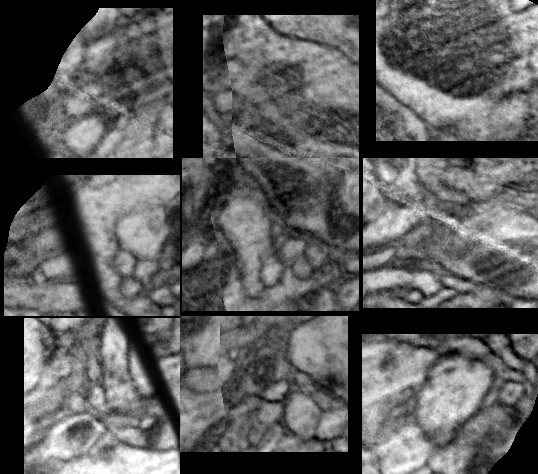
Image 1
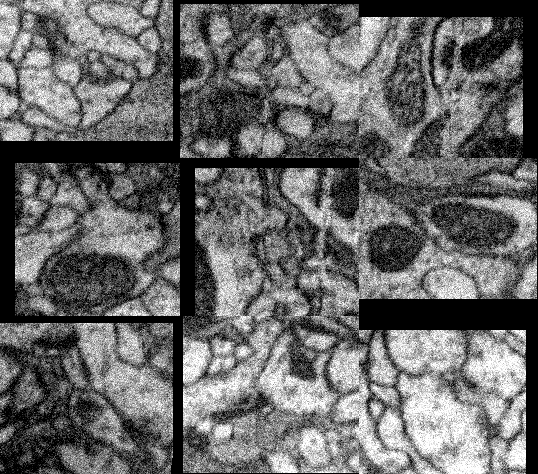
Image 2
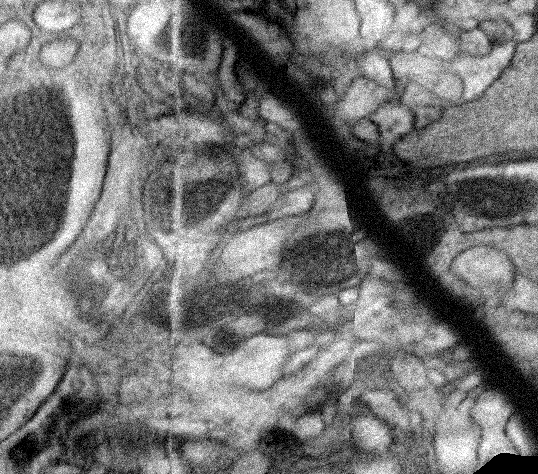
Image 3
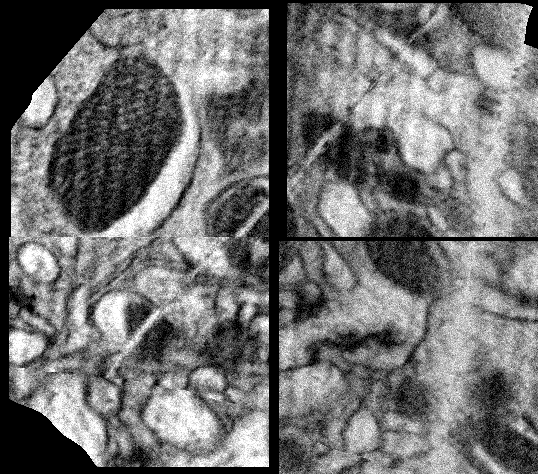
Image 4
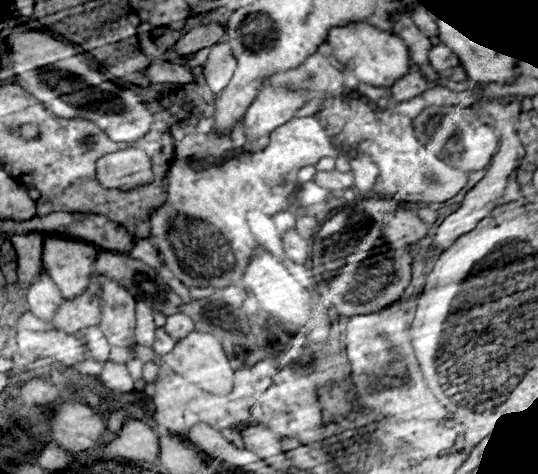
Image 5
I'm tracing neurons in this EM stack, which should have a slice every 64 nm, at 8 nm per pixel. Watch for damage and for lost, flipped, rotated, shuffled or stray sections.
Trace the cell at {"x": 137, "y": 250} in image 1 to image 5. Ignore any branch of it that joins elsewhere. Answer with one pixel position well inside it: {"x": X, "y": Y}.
{"x": 198, "y": 358}

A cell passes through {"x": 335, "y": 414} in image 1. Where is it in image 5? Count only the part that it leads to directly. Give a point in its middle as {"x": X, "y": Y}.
{"x": 200, "y": 36}

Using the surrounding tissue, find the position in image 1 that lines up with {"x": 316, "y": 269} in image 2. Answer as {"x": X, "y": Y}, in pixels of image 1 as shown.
{"x": 422, "y": 206}

